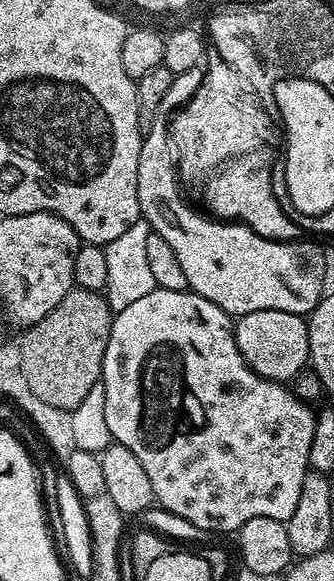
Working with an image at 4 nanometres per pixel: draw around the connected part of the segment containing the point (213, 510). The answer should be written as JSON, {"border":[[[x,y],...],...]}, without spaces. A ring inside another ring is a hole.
{"border":[[[156,288],[149,292],[149,296],[141,296],[141,300],[129,304],[129,308],[118,311],[111,320],[101,381],[105,388],[105,424],[109,424],[112,439],[129,448],[129,452],[141,460],[145,473],[153,483],[155,501],[160,507],[184,517],[190,524],[212,535],[234,535],[248,520],[254,520],[257,516],[269,516],[269,520],[285,523],[289,516],[293,516],[295,495],[301,492],[301,480],[305,480],[309,469],[307,457],[309,444],[313,444],[316,411],[308,403],[302,402],[284,383],[262,378],[249,368],[235,343],[232,315],[217,308],[217,304],[205,300],[200,294],[191,293],[190,289],[173,292]]]}

